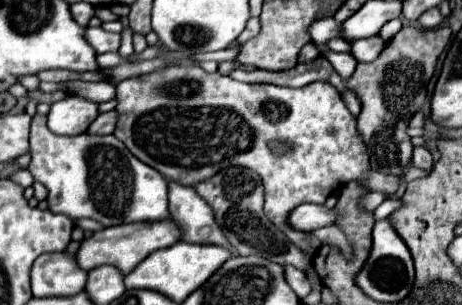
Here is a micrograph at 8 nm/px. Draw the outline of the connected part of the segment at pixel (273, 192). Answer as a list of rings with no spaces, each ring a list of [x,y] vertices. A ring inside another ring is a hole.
[[[171,66],[147,76],[127,78],[119,82],[117,102],[119,126],[113,134],[131,150],[133,156],[161,172],[165,178],[175,178],[187,186],[195,186],[195,182],[201,182],[203,178],[209,178],[211,174],[217,174],[227,166],[247,166],[255,170],[265,186],[267,218],[271,218],[271,222],[283,234],[287,234],[287,238],[307,256],[315,256],[309,234],[293,230],[287,224],[291,210],[295,210],[299,204],[325,204],[327,196],[331,196],[333,190],[341,190],[349,180],[357,180],[369,190],[379,190],[387,196],[395,194],[399,188],[397,176],[371,172],[353,114],[347,110],[339,92],[325,82],[313,82],[303,88],[287,88],[275,84],[241,84],[231,80],[229,76],[221,76],[219,72],[209,74],[201,70],[201,66]],[[271,140],[289,142],[291,150],[283,156],[275,156],[269,150]]]

